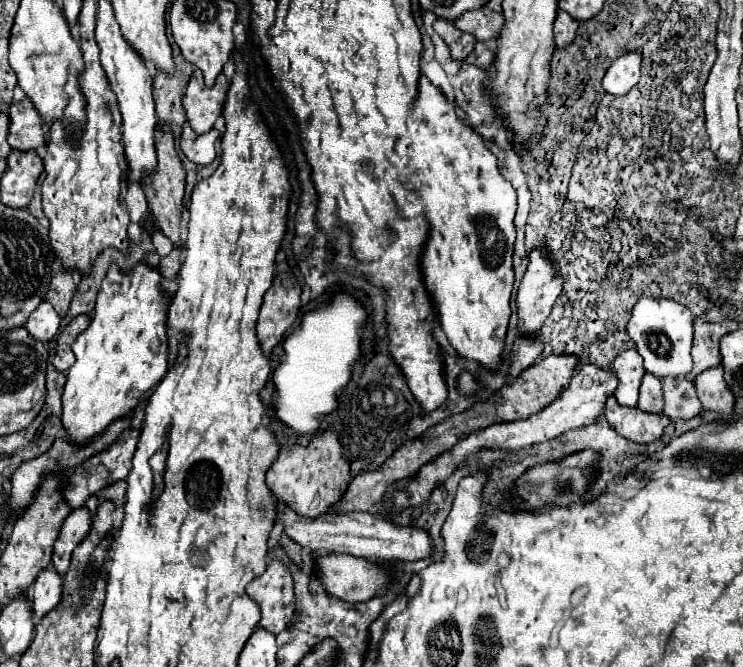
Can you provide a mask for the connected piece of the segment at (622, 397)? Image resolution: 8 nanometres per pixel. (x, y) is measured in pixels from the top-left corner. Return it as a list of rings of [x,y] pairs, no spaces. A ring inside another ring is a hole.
[[[627,349],[613,359],[611,371],[615,373],[615,377],[619,381],[619,385],[613,393],[617,403],[625,405],[625,407],[635,407],[637,397],[639,397],[639,381],[645,375],[643,357],[639,357],[637,349]]]

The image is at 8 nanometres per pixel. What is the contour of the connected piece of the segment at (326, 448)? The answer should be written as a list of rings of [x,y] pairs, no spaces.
[[[337,433],[317,435],[307,447],[291,445],[289,449],[281,449],[277,461],[267,471],[267,487],[277,497],[277,501],[283,501],[287,507],[303,517],[329,513],[329,509],[347,491],[349,481],[349,463],[341,455],[341,443],[337,439]]]

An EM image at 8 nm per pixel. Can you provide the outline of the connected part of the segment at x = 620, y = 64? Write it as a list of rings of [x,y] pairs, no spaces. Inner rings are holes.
[[[631,51],[621,55],[611,67],[607,69],[603,77],[603,89],[611,95],[625,95],[631,87],[639,81],[639,69],[641,69],[641,53]]]

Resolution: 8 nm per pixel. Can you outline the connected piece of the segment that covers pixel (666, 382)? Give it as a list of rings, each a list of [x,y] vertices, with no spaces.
[[[663,377],[663,413],[669,419],[693,419],[701,411],[701,401],[697,399],[695,385],[685,377]]]

